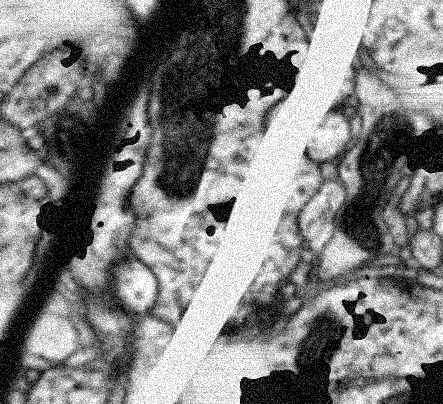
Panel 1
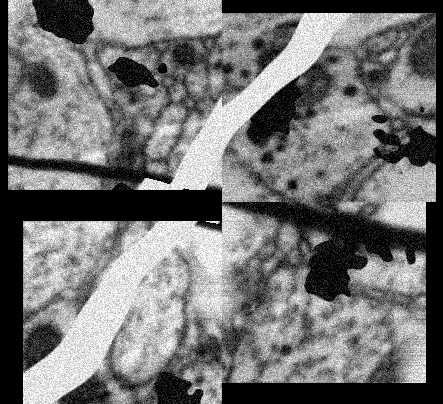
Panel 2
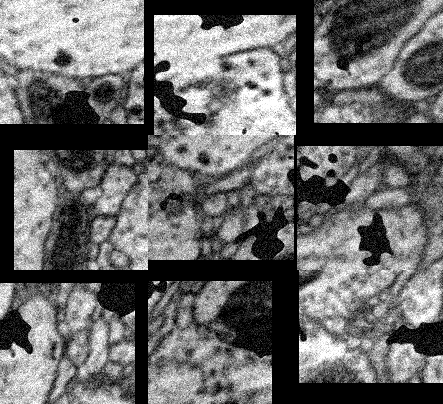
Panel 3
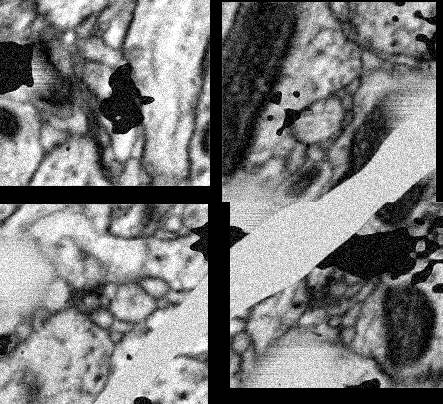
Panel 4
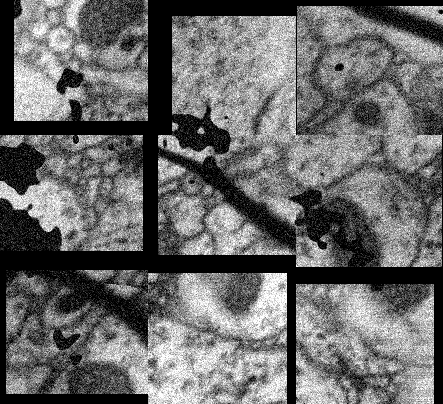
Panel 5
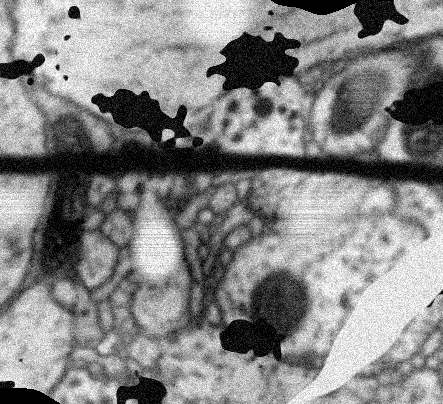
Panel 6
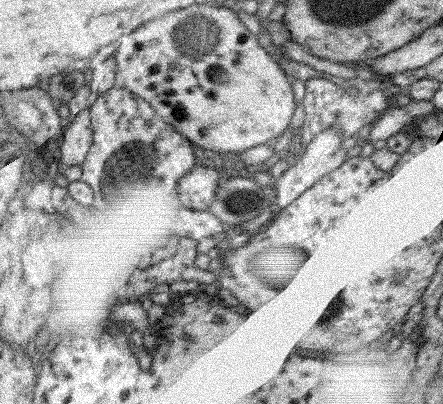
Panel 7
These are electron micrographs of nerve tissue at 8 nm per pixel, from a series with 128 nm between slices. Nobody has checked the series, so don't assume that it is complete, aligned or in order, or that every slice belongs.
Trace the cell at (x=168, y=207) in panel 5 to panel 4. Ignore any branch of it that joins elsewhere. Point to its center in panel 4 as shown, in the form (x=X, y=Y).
(x=102, y=81)

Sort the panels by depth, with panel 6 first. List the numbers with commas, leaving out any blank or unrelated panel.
6, 3, 2, 7, 5, 4, 1

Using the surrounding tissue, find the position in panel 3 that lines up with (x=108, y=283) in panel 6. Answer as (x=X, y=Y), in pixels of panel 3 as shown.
(x=90, y=304)

